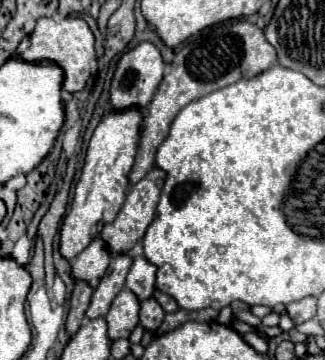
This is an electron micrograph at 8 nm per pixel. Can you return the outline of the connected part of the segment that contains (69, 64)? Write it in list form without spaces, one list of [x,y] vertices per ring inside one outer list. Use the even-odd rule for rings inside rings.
[[[40,18],[36,22],[34,32],[30,34],[30,46],[20,52],[20,60],[24,62],[56,62],[64,70],[64,82],[62,90],[66,92],[78,92],[86,86],[86,80],[90,76],[90,62],[96,54],[94,48],[94,34],[90,32],[88,24],[82,18]]]

